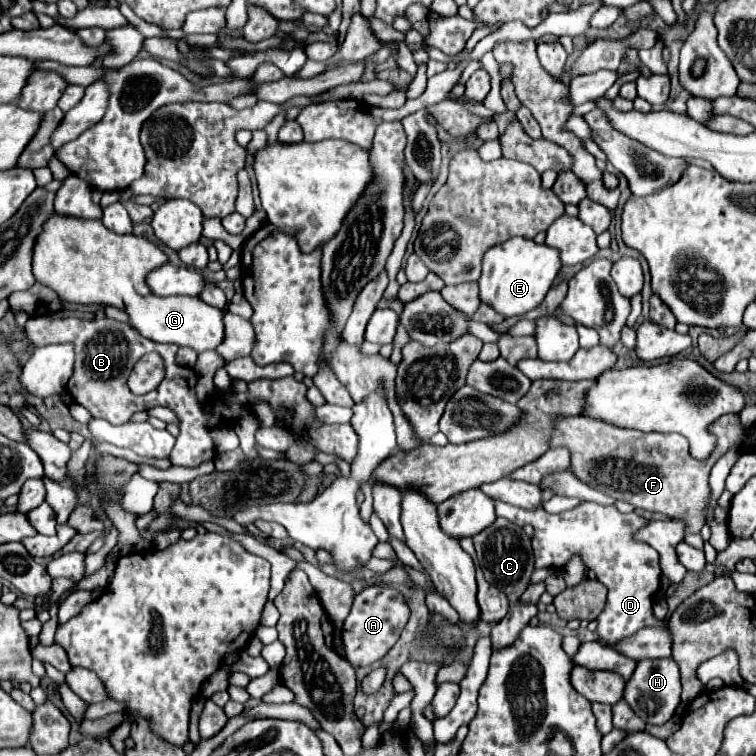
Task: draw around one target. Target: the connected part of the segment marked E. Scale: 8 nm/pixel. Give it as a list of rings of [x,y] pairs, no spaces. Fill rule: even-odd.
[[[524,237],[508,239],[506,243],[492,247],[484,255],[484,269],[478,281],[480,301],[490,305],[494,311],[498,311],[504,317],[524,315],[536,309],[544,301],[560,267],[562,263],[556,249],[548,245],[536,245],[534,241]]]

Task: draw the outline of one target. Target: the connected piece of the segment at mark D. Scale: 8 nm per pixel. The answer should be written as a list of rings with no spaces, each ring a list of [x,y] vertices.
[[[496,501],[496,515],[512,523],[530,523],[534,527],[532,549],[536,569],[550,567],[560,571],[574,555],[582,555],[582,563],[586,563],[596,579],[608,589],[608,603],[598,617],[596,629],[600,639],[616,643],[634,635],[642,627],[662,627],[662,621],[652,615],[652,601],[660,589],[660,555],[648,543],[634,539],[636,531],[648,523],[644,517],[636,513],[622,515],[614,505],[604,507],[598,503],[580,503],[570,511],[550,515],[540,507],[526,511],[502,501]]]

